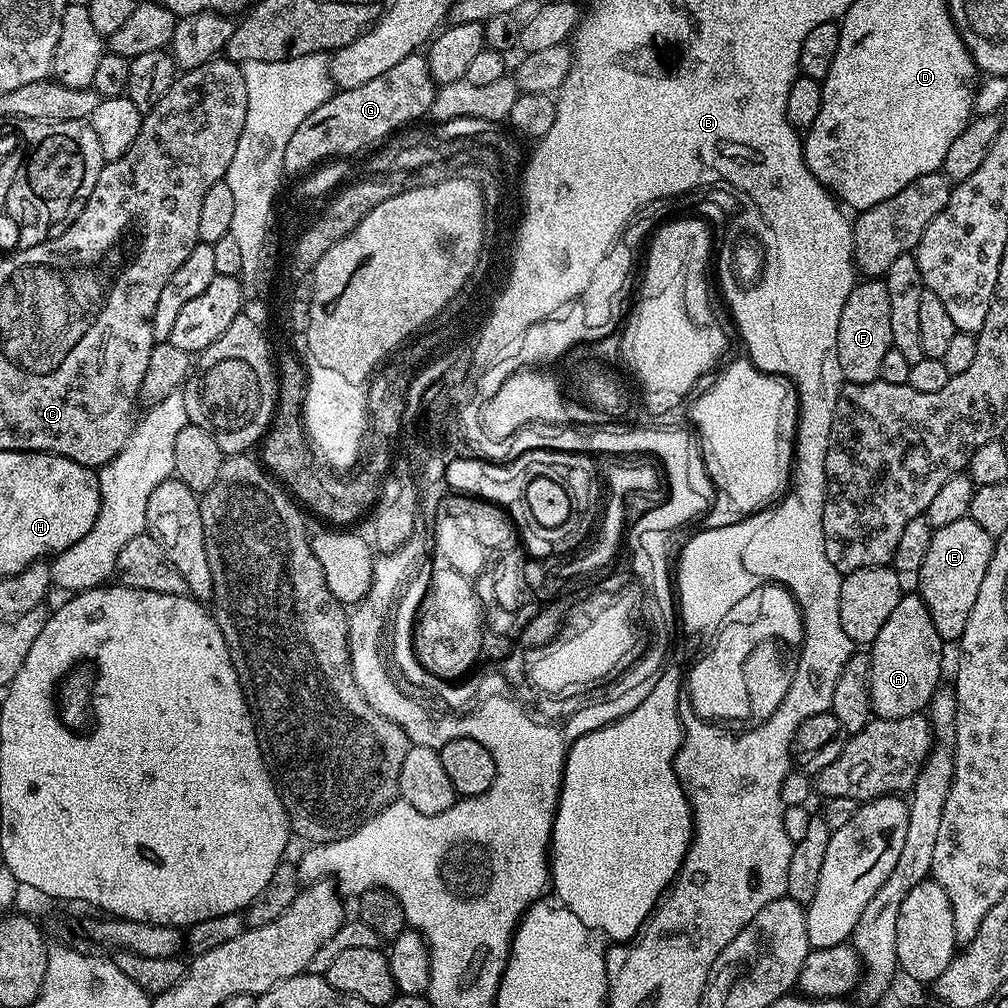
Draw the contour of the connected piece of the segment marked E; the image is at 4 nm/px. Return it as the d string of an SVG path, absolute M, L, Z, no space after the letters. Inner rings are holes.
M969 515L933 531L918 573L918 594L934 622L934 630L938 630L946 642L959 641L966 630L966 618L970 618L970 610L974 610L982 578L986 578L986 566L990 566L993 547L994 538Z

